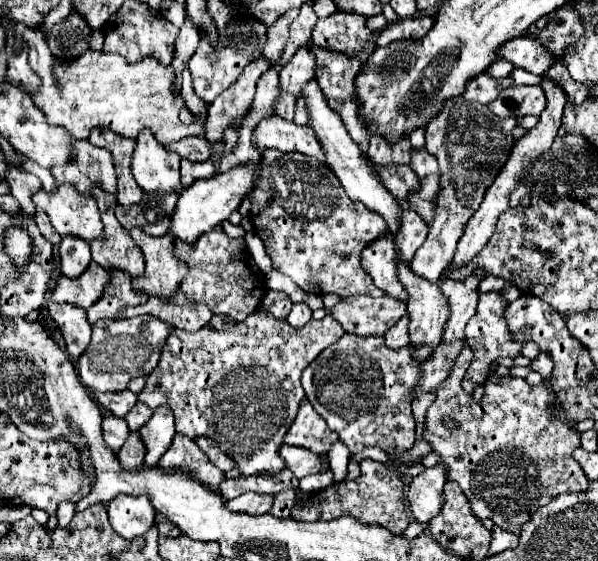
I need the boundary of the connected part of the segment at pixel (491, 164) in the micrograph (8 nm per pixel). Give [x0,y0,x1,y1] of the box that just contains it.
[411,96,517,282]

